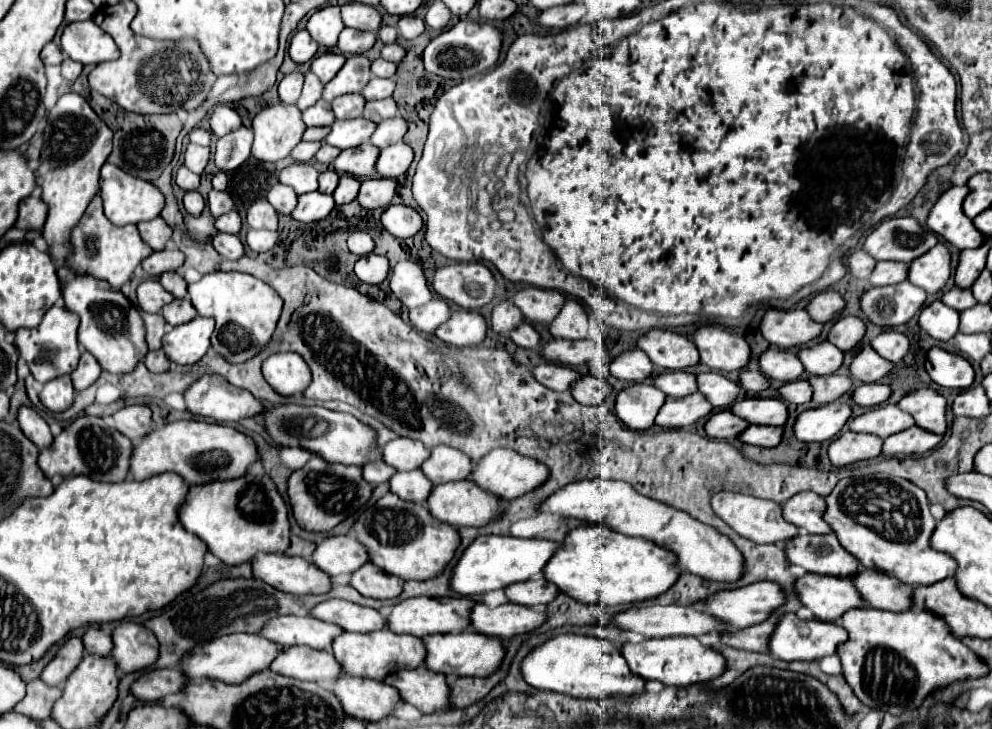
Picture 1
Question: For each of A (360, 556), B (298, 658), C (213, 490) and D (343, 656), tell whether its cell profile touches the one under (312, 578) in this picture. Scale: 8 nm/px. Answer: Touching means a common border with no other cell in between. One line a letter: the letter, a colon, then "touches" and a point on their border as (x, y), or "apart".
A: touches (322, 569)
B: apart
C: touches (267, 552)
D: apart

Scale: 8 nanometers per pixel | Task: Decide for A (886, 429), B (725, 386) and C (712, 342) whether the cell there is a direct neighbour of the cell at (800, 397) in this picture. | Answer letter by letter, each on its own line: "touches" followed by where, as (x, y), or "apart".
A: apart
B: apart
C: apart

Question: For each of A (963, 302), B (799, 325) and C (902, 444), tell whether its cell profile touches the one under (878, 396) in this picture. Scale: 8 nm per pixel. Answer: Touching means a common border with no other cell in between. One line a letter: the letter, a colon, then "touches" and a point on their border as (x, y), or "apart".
A: apart
B: apart
C: apart

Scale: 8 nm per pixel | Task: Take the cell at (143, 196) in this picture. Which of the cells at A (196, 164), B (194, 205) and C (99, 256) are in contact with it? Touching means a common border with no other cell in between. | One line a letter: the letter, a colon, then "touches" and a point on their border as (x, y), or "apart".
A: apart
B: apart
C: touches (108, 218)

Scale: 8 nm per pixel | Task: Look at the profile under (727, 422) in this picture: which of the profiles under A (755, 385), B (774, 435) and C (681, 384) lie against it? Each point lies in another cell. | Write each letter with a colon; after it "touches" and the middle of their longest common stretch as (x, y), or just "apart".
A: apart
B: touches (742, 433)
C: apart

